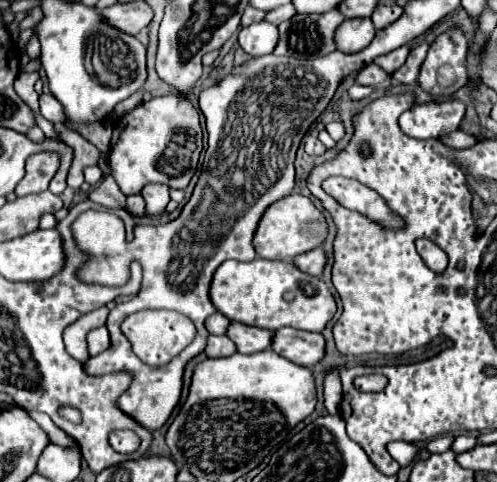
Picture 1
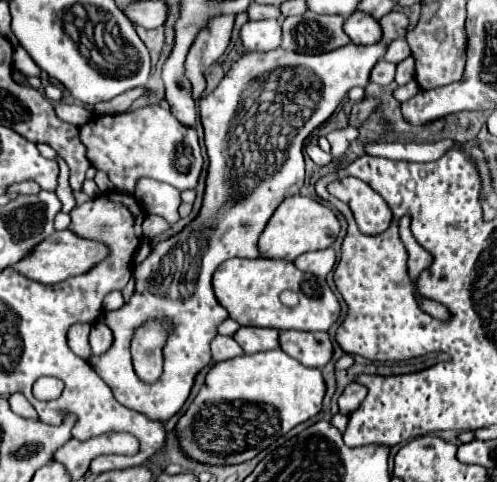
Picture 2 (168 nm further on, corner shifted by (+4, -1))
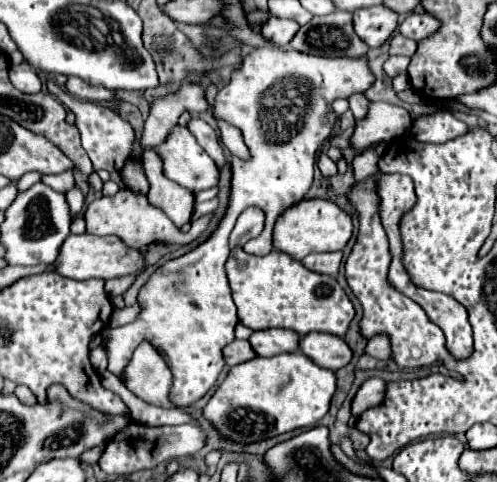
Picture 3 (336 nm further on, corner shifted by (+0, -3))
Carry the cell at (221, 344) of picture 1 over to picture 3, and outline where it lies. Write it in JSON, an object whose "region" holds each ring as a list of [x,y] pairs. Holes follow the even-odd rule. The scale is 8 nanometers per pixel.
{"region":[[[235,339],[233,343],[229,343],[229,345],[223,347],[223,357],[227,357],[225,363],[227,363],[229,367],[233,367],[233,365],[239,365],[239,363],[243,363],[243,361],[253,359],[255,353],[253,353],[249,341],[239,341],[239,339]],[[233,357],[239,357],[239,359],[233,359]]]}

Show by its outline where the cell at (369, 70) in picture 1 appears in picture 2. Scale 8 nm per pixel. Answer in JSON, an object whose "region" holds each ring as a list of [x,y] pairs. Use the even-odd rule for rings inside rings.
{"region":[[[381,59],[381,61],[373,67],[373,71],[371,71],[371,81],[385,87],[385,85],[393,83],[393,79],[395,79],[395,69],[397,69],[395,63],[389,63],[389,61]]]}

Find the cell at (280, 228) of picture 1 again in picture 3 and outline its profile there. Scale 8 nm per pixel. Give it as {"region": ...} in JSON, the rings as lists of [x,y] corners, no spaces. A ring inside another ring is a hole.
{"region":[[[301,199],[299,203],[287,207],[275,221],[273,229],[273,247],[281,253],[291,255],[293,259],[301,261],[309,253],[323,253],[323,251],[341,251],[347,241],[351,239],[353,223],[351,217],[339,209],[329,199]]]}

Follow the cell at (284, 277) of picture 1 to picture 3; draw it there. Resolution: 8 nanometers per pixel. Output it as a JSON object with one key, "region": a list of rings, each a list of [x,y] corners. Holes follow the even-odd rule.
{"region":[[[237,247],[229,255],[225,271],[233,301],[237,305],[237,317],[245,327],[283,327],[297,333],[329,331],[331,335],[343,337],[351,319],[355,317],[349,297],[333,277],[313,273],[281,251],[271,251],[265,257],[253,257]]]}

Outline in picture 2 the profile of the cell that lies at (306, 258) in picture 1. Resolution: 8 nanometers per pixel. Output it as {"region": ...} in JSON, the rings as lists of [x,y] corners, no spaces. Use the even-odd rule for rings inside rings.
{"region":[[[333,247],[323,249],[323,251],[311,251],[311,253],[303,253],[301,257],[297,257],[293,261],[301,271],[313,273],[313,275],[321,275],[325,277],[333,265],[335,265],[335,251]]]}

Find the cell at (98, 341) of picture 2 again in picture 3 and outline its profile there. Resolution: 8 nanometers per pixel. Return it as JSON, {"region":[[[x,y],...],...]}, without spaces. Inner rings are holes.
{"region":[[[103,341],[97,349],[91,351],[91,365],[93,365],[99,373],[103,373],[103,371],[107,369],[107,345],[105,345],[105,341]]]}

